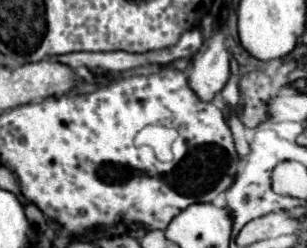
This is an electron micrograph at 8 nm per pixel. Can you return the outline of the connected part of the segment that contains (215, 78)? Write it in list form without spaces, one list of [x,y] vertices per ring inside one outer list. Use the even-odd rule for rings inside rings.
[[[218,29],[202,49],[192,57],[188,83],[202,101],[212,101],[230,79],[230,53],[224,45],[222,29]]]

